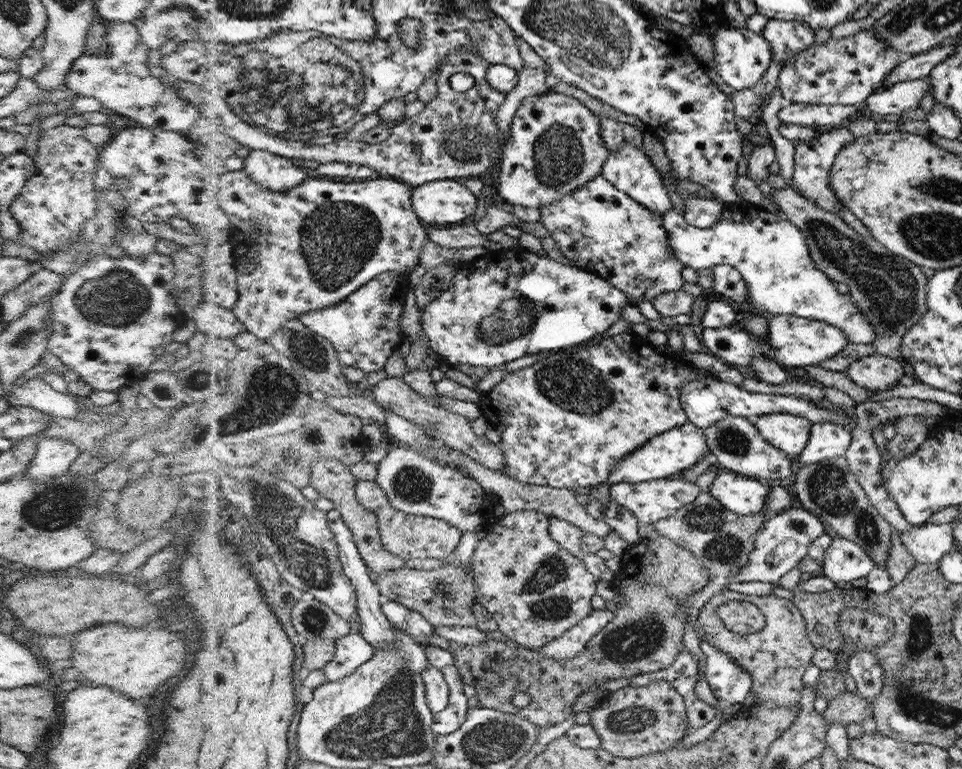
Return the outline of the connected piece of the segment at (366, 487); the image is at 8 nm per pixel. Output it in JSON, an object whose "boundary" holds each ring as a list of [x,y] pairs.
{"boundary":[[[362,480],[357,484],[358,500],[379,516],[382,542],[385,549],[405,558],[441,558],[452,559],[456,552],[456,544],[460,538],[457,526],[441,518],[418,516],[398,510],[383,486],[377,481]]]}

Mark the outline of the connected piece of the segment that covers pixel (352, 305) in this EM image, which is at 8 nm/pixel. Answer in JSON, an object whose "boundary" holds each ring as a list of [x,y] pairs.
{"boundary":[[[390,272],[371,280],[352,294],[346,302],[325,310],[304,314],[304,324],[334,343],[345,366],[353,366],[367,373],[384,370],[390,356],[398,351],[406,339],[403,332],[404,305],[412,288],[405,272]]]}

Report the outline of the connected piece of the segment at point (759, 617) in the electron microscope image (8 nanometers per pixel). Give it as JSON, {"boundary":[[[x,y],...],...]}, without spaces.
{"boundary":[[[732,600],[722,603],[718,605],[717,613],[727,630],[736,634],[750,635],[765,627],[765,616],[750,602]]]}

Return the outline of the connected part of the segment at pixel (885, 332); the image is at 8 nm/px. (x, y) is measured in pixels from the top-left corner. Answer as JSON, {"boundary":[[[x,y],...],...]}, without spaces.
{"boundary":[[[789,187],[772,190],[783,215],[806,236],[815,266],[834,283],[846,282],[850,286],[850,300],[860,314],[875,326],[877,339],[871,342],[873,354],[901,360],[904,333],[927,314],[927,281],[923,267],[884,247],[873,238],[864,238],[834,214],[822,210]]]}

